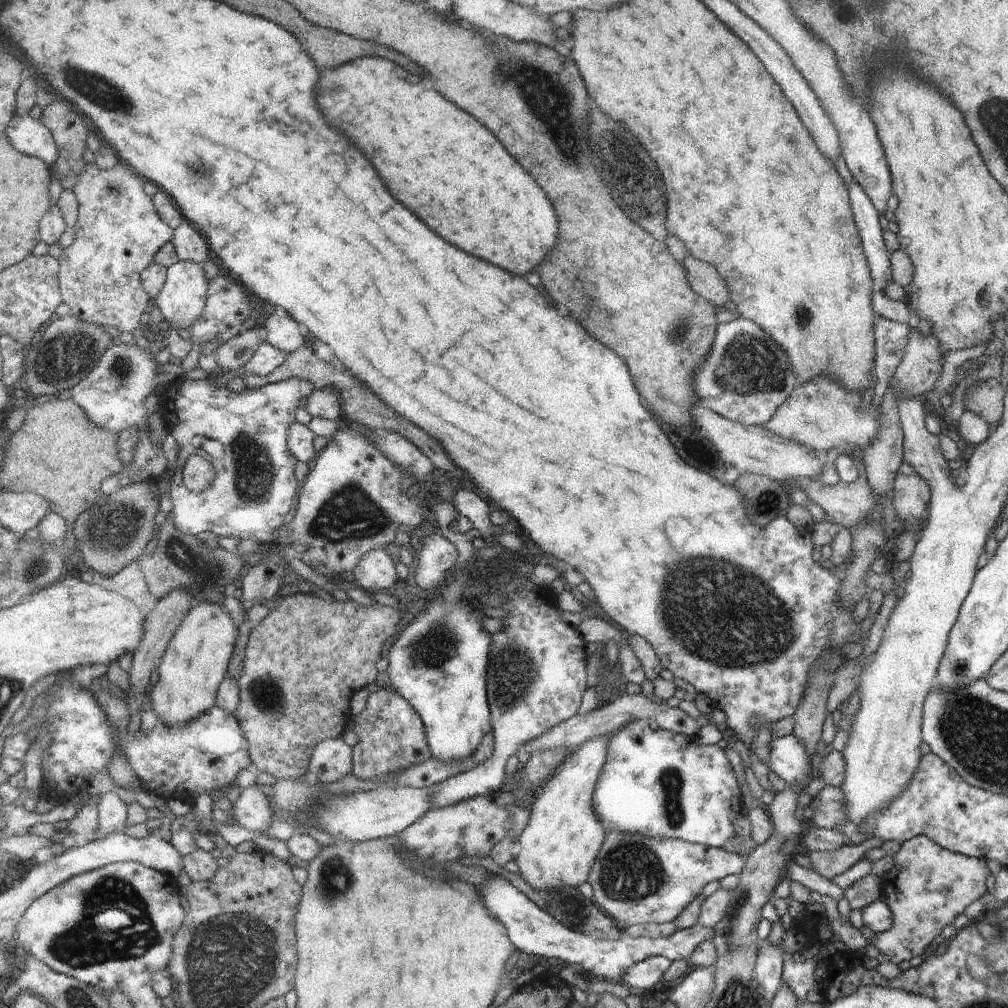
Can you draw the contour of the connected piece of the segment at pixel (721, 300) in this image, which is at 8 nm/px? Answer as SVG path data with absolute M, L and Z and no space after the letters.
M692 255L684 260L683 265L687 269L692 289L706 301L724 310L724 304L730 300L730 290L714 266L695 260Z

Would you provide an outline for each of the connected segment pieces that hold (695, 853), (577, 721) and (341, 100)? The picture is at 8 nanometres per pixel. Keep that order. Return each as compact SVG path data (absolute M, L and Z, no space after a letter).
M624 832L608 833L607 843L592 868L590 884L594 889L594 901L610 917L620 921L625 927L670 923L676 920L690 904L700 895L708 882L722 880L733 874L741 874L747 867L747 857L708 847L699 843L684 840L668 840L668 838L650 838L642 834L624 834Z
M624 693L613 703L606 704L603 707L599 706L595 711L582 716L577 715L566 723L560 724L558 728L554 728L546 736L540 736L540 740L534 740L534 742L527 744L524 749L531 754L536 752L536 750L550 750L550 748L562 748L562 746L576 750L588 742L588 740L592 740L592 738L598 738L598 736L604 736L604 734L617 734L620 728L624 728L632 720L652 720L652 722L657 722L661 728L694 738L698 737L700 730L696 720L690 714L684 712L682 708L672 708L659 700L651 701L644 694L633 696L632 694Z
M362 58L362 60L356 60L352 64L346 64L346 66L340 66L338 70L326 70L322 82L320 82L320 94L318 94L320 102L324 102L324 112L328 116L328 120L340 130L344 130L346 134L350 134L350 138L368 154L368 158L378 164L378 170L384 178L384 182L388 184L388 188L392 190L392 194L402 200L404 204L408 204L408 208L416 210L416 214L426 222L430 228L436 228L438 232L438 226L440 226L440 234L446 238L446 240L452 240L452 244L464 248L466 252L472 252L474 256L480 256L500 268L506 268L508 272L516 274L516 276L528 276L530 272L536 272L536 268L546 260L546 256L558 246L558 240L560 240L560 218L558 218L558 212L556 212L556 206L552 204L552 200L548 198L546 190L538 184L538 180L528 174L518 162L516 158L508 152L508 148L494 136L494 132L490 132L482 122L478 122L474 116L466 114L462 108L458 108L456 104L452 104L444 94L440 94L438 90L432 90L426 86L426 82L422 78L418 78L416 74L408 72L406 68L394 64L392 60L386 60L386 58Z

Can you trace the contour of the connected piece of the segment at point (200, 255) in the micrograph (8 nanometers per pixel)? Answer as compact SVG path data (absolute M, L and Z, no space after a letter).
M191 221L175 230L175 240L178 254L182 261L205 264L208 260L211 242Z

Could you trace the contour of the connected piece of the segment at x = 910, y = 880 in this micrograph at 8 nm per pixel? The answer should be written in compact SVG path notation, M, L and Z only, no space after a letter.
M916 836L901 844L900 852L892 856L894 859L894 884L882 884L883 896L890 912L892 912L892 928L886 932L874 934L870 940L881 954L888 958L889 962L899 965L901 962L910 961L916 956L921 956L933 940L940 937L940 932L952 925L954 919L975 900L983 898L987 893L986 880L990 875L986 861L980 858L963 856L959 853L948 851L935 844L926 836Z

